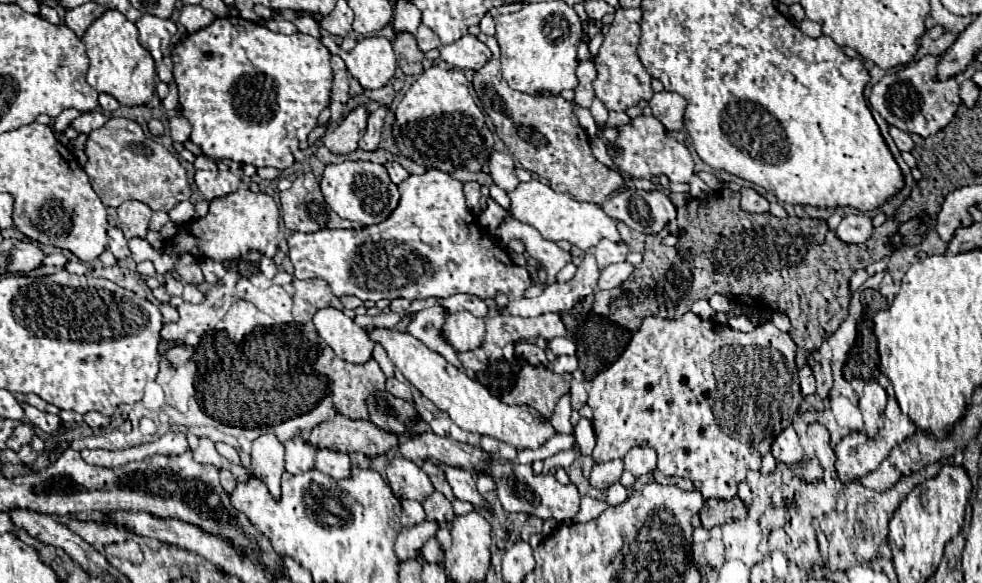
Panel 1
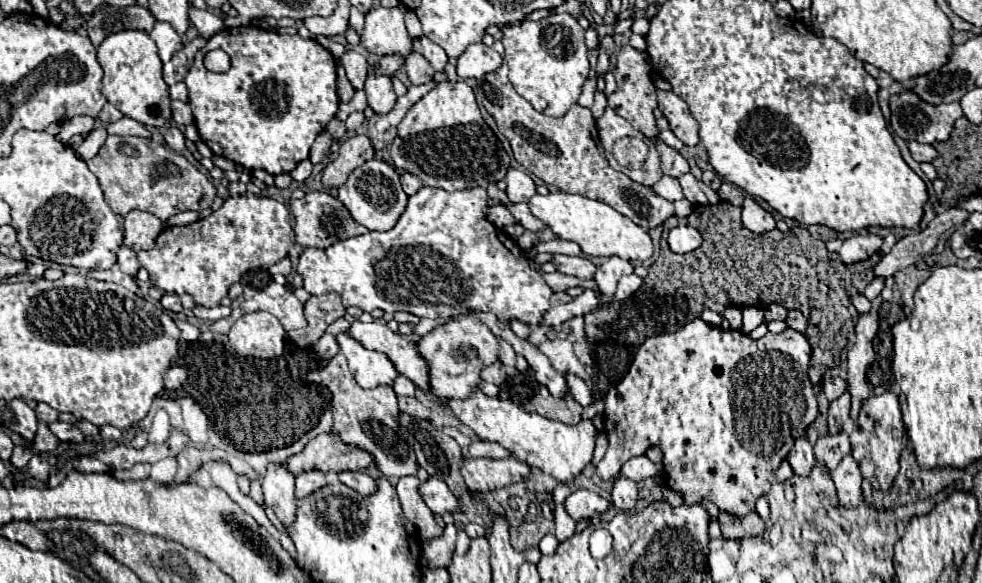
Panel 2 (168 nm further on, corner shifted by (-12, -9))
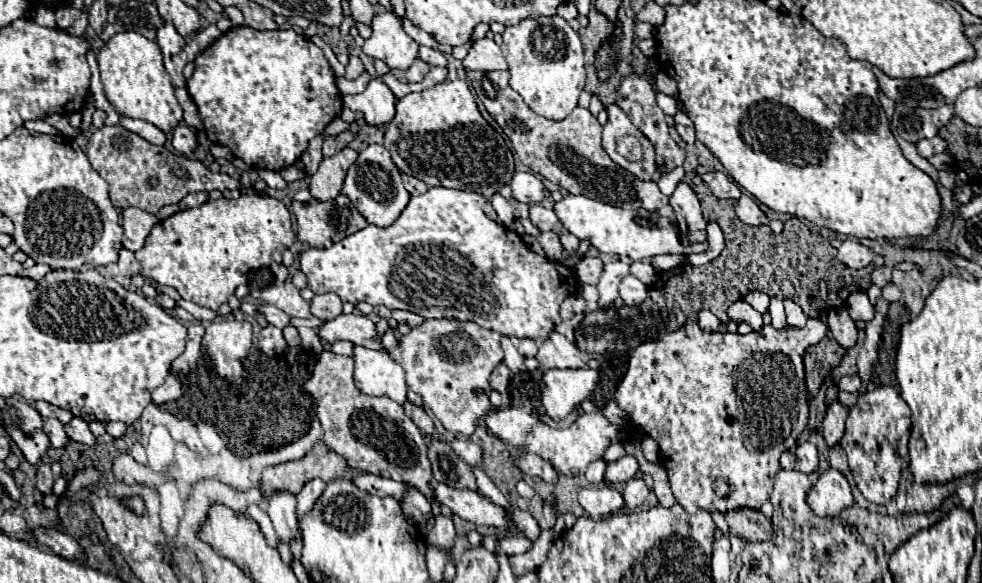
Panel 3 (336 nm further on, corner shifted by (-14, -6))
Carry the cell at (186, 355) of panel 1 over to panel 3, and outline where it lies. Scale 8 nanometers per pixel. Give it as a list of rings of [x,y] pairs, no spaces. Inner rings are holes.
[[[170,372],[170,374],[166,376],[166,382],[152,392],[152,402],[154,402],[154,404],[166,404],[166,402],[178,400],[180,396],[182,396],[180,378],[178,378],[174,372]]]

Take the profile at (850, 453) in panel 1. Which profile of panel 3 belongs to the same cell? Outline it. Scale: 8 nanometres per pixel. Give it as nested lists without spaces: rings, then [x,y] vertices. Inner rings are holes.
[[[834,468],[826,470],[820,474],[818,482],[812,486],[810,494],[808,494],[808,502],[828,502],[828,512],[822,506],[814,506],[812,510],[820,516],[836,516],[840,514],[844,508],[854,504],[852,498],[852,490],[850,484],[846,480],[846,476]]]

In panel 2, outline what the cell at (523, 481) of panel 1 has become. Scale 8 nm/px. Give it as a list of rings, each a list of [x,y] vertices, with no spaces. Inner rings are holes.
[[[578,489],[566,499],[566,511],[574,521],[592,519],[594,515],[606,513],[610,507],[610,501],[600,497],[598,493],[592,493],[588,489]]]

